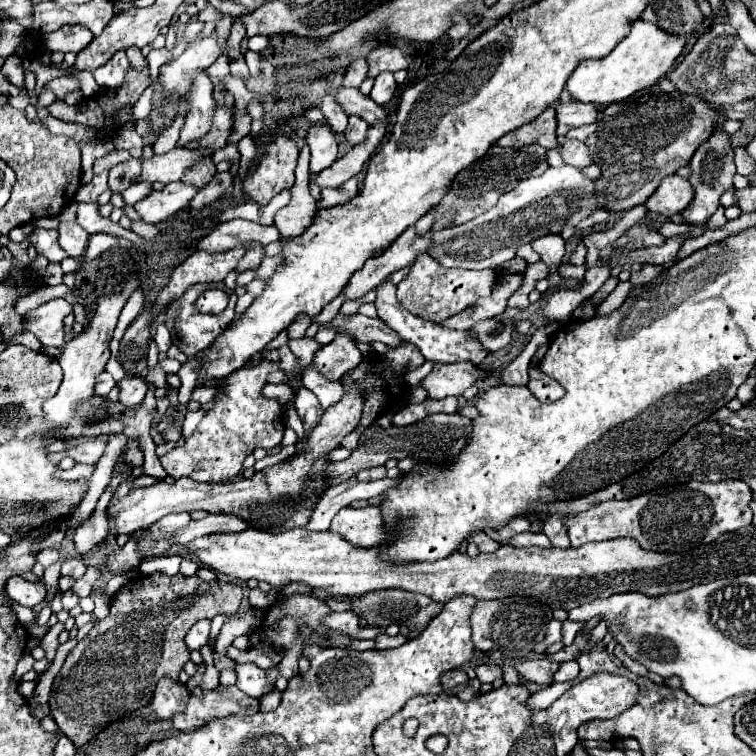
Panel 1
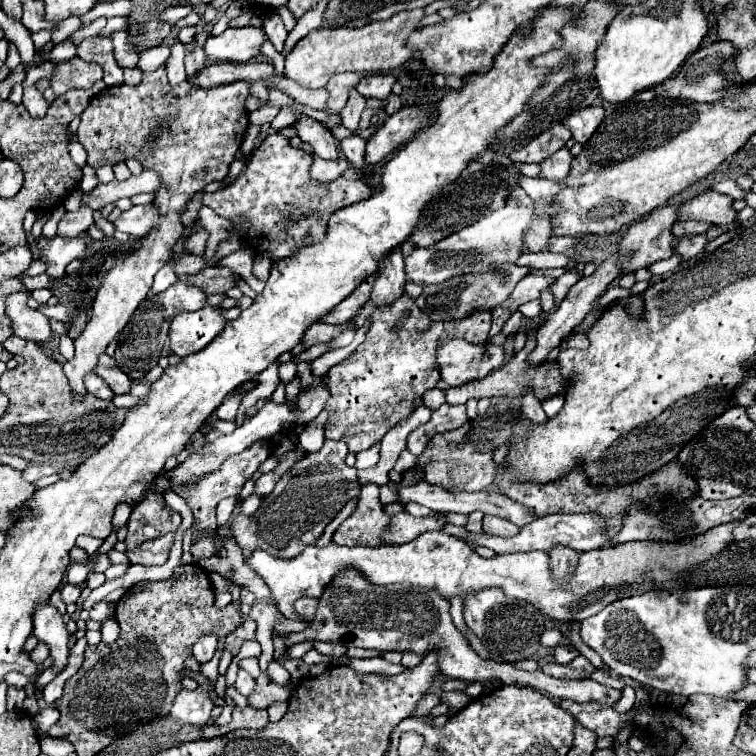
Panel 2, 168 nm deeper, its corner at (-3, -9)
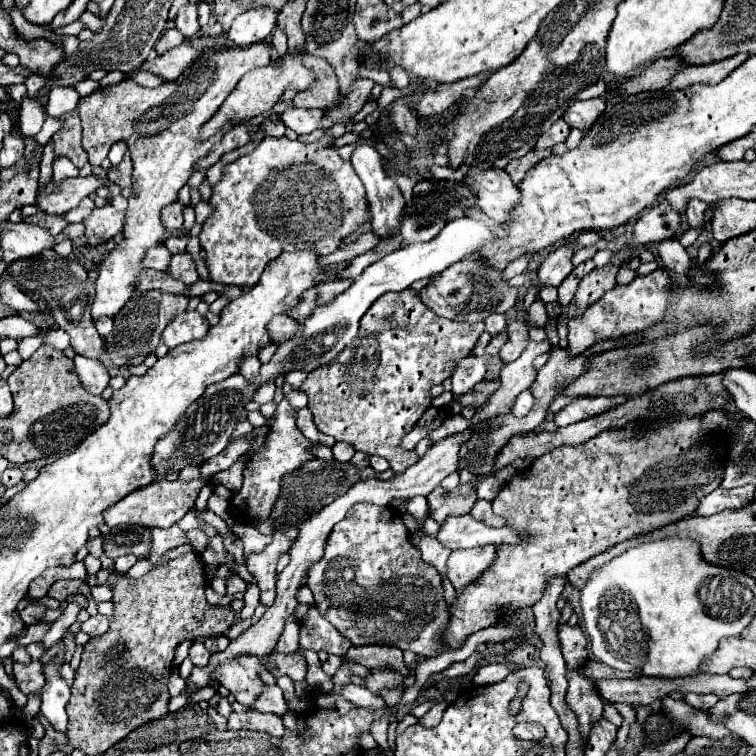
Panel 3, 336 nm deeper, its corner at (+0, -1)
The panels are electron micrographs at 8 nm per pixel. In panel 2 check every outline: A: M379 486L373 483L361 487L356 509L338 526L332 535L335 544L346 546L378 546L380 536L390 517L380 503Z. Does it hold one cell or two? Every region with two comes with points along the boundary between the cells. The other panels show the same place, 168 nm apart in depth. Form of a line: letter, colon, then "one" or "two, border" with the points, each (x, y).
A: one

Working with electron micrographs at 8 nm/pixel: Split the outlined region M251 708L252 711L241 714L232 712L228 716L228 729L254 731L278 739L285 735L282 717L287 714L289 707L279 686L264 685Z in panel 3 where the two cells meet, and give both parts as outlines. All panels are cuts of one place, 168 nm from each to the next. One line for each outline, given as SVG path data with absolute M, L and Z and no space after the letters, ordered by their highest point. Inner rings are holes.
M264 685L263 691L258 696L257 701L252 705L252 711L263 713L275 713L279 717L285 716L289 707L279 686Z
M235 711L232 712L228 716L228 729L233 731L254 731L278 739L284 736L286 732L282 717L275 713L263 713L260 711L248 711L241 714Z

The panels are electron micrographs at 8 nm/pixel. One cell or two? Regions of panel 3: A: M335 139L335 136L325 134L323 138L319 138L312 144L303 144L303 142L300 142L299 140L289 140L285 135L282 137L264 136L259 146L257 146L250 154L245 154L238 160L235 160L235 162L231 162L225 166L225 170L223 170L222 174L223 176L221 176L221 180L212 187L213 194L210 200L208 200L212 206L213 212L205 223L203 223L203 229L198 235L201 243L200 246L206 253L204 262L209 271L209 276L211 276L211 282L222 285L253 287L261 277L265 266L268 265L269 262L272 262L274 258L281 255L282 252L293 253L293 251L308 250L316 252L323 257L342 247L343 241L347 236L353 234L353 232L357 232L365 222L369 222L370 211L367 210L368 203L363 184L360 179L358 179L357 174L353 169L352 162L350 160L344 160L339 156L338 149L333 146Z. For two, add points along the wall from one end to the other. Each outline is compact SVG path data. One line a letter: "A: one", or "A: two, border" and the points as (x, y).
A: one

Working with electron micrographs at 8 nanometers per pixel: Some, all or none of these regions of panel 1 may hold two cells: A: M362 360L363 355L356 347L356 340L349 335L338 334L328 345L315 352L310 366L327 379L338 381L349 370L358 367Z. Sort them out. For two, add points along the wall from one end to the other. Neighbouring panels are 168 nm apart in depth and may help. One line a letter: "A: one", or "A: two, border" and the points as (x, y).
A: one

